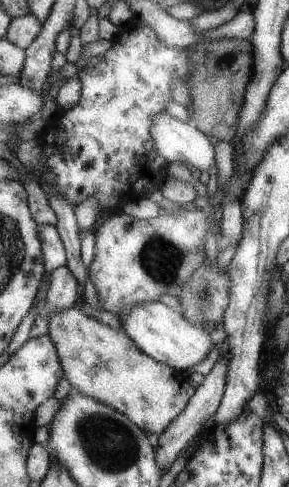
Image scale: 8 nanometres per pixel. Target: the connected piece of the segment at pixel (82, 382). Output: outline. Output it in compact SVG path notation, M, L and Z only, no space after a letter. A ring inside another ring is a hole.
M70 306L70 308L64 308L64 310L56 310L56 312L50 311L49 332L50 336L52 336L52 340L54 340L54 344L56 344L56 348L58 348L62 366L66 371L65 376L70 382L72 389L76 389L82 392L82 394L90 396L90 398L96 398L96 400L100 400L100 402L104 402L104 404L109 404L110 406L117 408L120 412L127 414L138 426L140 426L140 428L142 428L142 430L145 430L147 433L160 435L162 432L166 432L169 426L173 423L173 420L176 419L178 415L181 415L182 411L189 406L190 401L193 399L193 396L197 391L197 389L192 386L192 382L188 380L188 374L186 374L186 372L176 370L167 364L154 360L154 358L140 350L140 347L136 342L126 334L126 330L124 330L124 328L114 330L114 328L110 328L106 324L102 324L102 322L96 317L85 314L79 306Z

